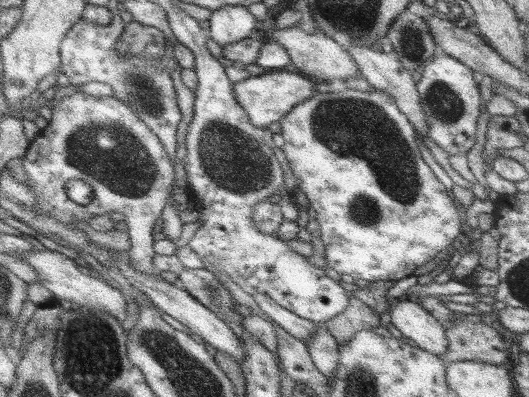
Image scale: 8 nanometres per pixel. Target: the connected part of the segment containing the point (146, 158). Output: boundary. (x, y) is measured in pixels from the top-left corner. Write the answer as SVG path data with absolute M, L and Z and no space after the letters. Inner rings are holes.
M76 91L75 94L56 101L51 107L49 124L40 129L37 137L30 143L22 167L28 175L29 190L37 198L37 210L50 215L56 221L78 227L77 221L89 221L96 215L109 215L123 218L127 224L127 235L131 247L127 253L132 257L133 270L153 278L159 277L159 271L153 266L155 257L154 240L158 236L160 215L167 203L167 197L174 184L174 167L169 154L165 152L159 138L148 129L139 118L123 105L114 95L95 98ZM71 179L79 179L89 183L93 190L93 199L87 205L77 205L69 201L65 193L65 185Z

